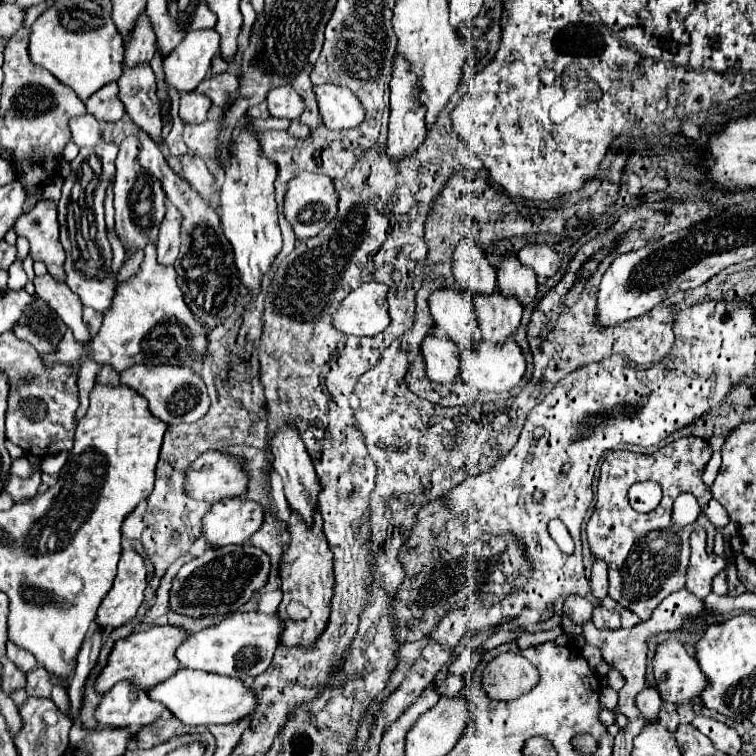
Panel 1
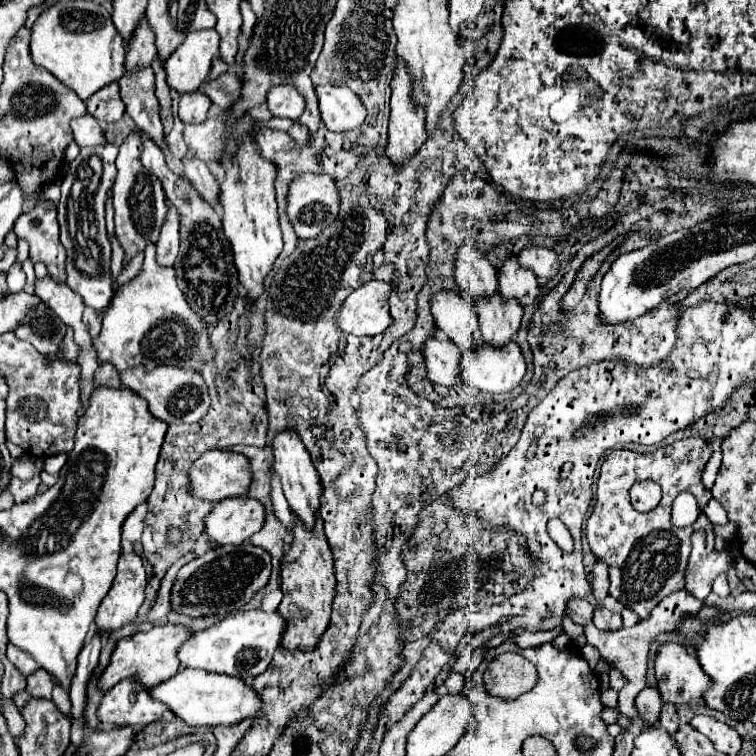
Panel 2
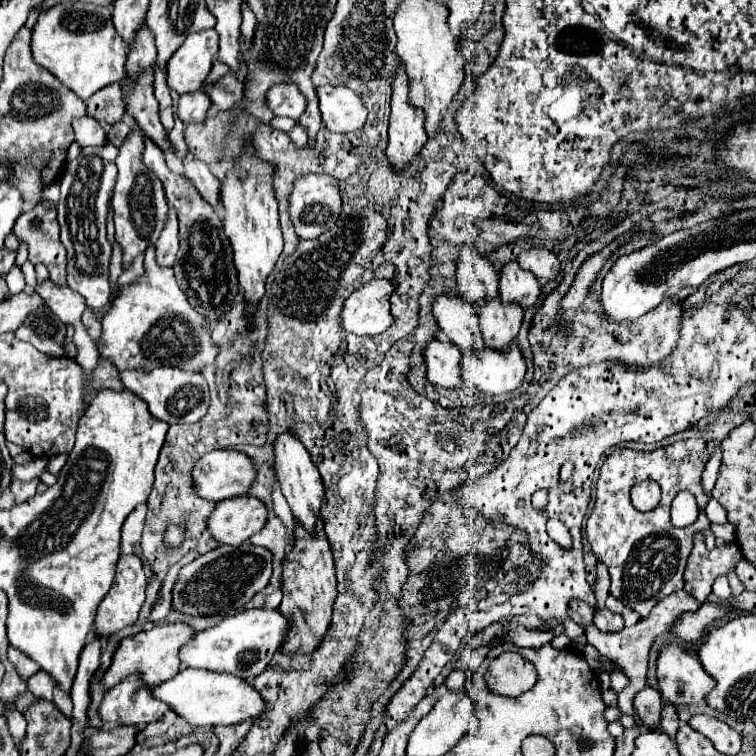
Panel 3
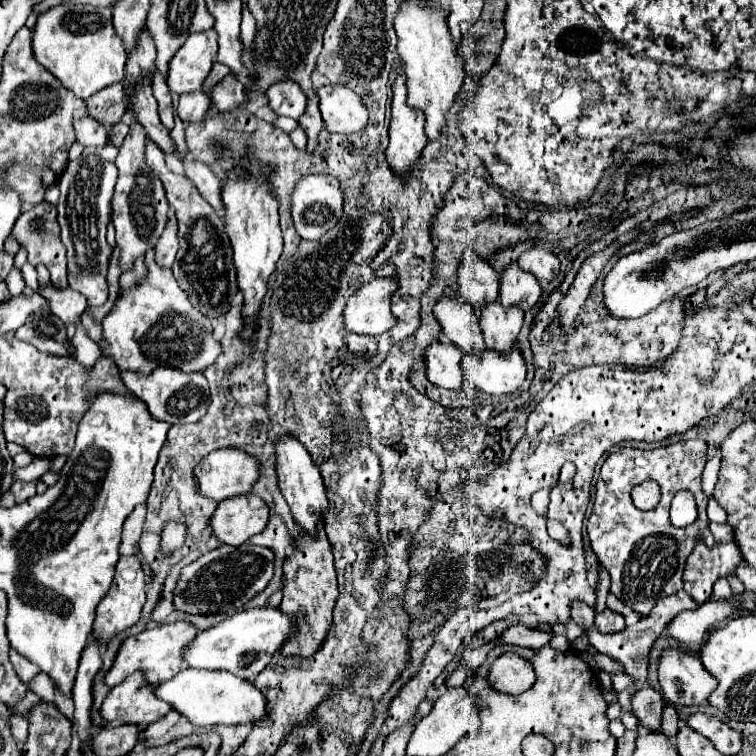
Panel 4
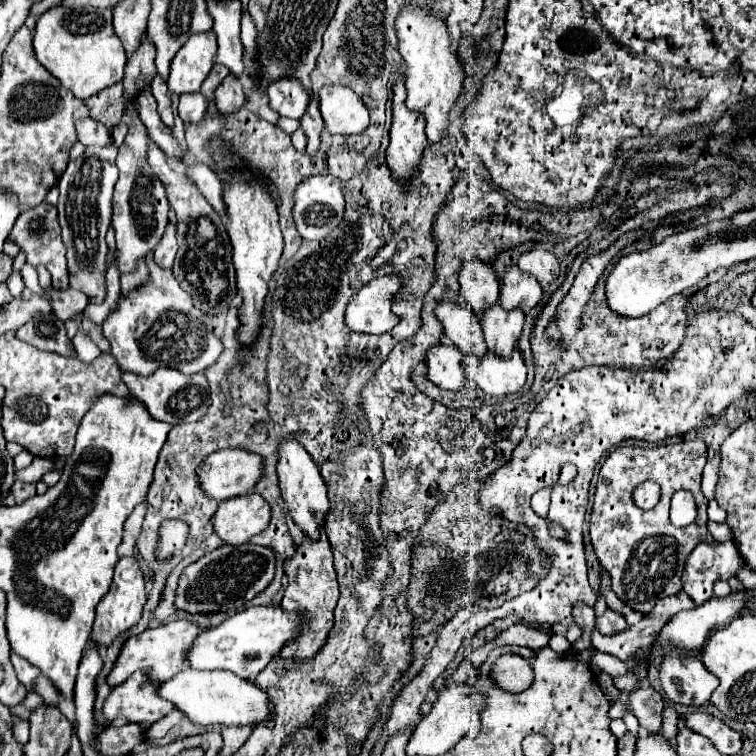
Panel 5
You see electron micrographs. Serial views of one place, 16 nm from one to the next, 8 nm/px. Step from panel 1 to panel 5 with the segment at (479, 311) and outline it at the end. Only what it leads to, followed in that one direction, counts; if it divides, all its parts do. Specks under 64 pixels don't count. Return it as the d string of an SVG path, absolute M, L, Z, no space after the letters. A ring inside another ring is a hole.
M500 304L488 306L480 316L480 326L488 350L500 356L510 356L512 350L518 346L522 324L524 312L520 308L506 310Z

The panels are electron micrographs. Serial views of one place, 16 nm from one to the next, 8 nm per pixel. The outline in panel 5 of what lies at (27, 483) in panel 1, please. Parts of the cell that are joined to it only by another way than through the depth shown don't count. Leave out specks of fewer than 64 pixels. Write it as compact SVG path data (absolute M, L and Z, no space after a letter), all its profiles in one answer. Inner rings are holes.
M16 480L12 484L12 494L16 496L16 502L24 502L24 500L28 500L37 494L36 484L26 484L26 482Z

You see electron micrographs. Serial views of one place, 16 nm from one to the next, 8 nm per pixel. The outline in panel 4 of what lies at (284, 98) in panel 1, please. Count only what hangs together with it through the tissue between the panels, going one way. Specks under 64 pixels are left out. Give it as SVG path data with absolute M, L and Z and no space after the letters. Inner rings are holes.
M280 82L268 88L268 106L276 116L288 116L298 120L306 110L306 96L296 82Z

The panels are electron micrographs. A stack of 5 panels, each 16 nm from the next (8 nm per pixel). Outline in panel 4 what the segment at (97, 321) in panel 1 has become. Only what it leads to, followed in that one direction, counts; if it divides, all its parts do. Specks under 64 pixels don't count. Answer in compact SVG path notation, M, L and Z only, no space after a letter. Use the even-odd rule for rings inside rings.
M90 312L82 314L82 324L84 324L86 332L90 334L90 338L92 338L94 342L100 342L100 340L102 340L102 326L100 326L100 322L96 322L96 320L90 316Z

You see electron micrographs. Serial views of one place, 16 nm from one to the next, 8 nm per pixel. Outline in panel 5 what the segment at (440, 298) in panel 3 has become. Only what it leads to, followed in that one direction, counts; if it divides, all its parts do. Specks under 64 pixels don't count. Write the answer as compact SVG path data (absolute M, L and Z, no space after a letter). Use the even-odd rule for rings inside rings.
M440 300L436 304L434 314L444 328L446 338L452 340L462 354L472 354L478 358L486 354L488 348L484 344L482 328L478 316L472 312L470 306L460 306L458 302Z

